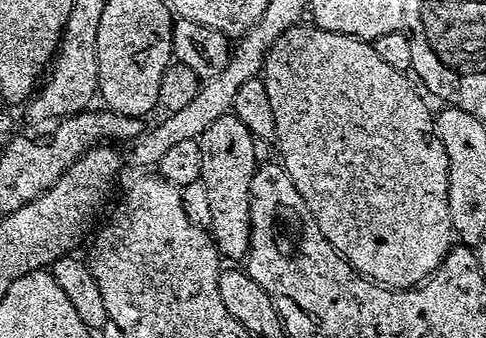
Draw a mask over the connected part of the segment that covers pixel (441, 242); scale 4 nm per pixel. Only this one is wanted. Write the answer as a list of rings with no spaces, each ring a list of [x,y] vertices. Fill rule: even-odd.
[[[299,24],[288,28],[288,32],[284,32],[284,36],[280,36],[280,40],[276,40],[271,48],[264,67],[268,100],[272,100],[272,113],[276,115],[274,138],[278,142],[277,157],[286,170],[286,175],[290,177],[292,184],[296,184],[296,192],[304,196],[304,204],[308,204],[308,208],[314,213],[316,224],[320,232],[324,232],[328,244],[332,244],[332,248],[336,248],[336,252],[340,252],[340,256],[348,260],[356,273],[379,282],[381,286],[387,286],[389,290],[412,290],[421,286],[431,275],[437,273],[438,267],[450,253],[452,239],[455,237],[448,206],[450,161],[444,152],[444,144],[438,139],[432,110],[430,114],[425,100],[410,87],[406,77],[403,71],[388,68],[388,64],[384,64],[384,60],[376,56],[371,43],[336,32],[324,32],[313,24]]]

